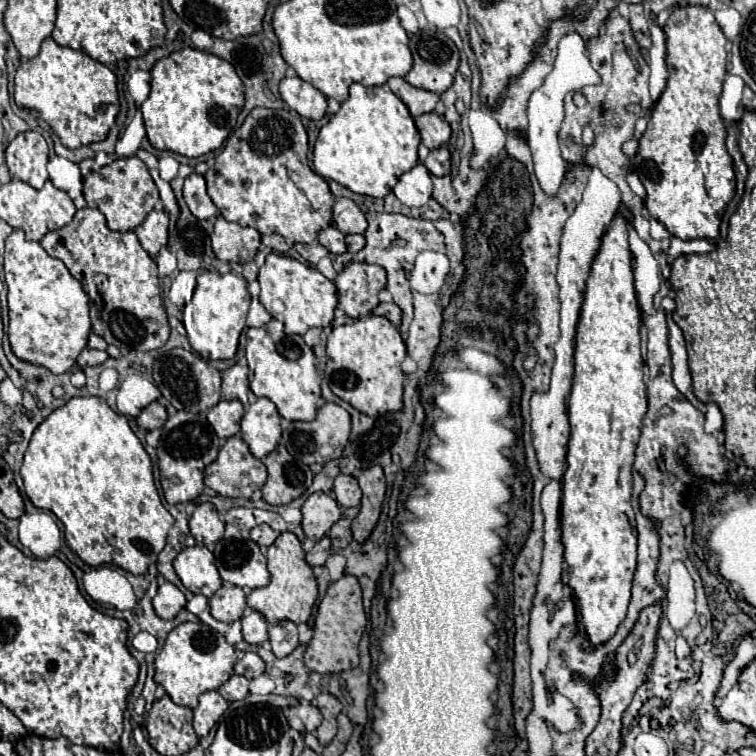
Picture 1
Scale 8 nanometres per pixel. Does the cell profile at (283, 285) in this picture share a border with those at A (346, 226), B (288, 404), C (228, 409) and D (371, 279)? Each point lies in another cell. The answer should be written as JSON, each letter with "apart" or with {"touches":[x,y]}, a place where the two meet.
{"A":"apart","B":{"touches":[277,319]},"C":"apart","D":{"touches":[336,293]}}

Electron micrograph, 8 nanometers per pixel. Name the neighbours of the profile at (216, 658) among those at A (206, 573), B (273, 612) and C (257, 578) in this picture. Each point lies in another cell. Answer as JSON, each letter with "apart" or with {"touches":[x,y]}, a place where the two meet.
{"A":"apart","B":"apart","C":"apart"}

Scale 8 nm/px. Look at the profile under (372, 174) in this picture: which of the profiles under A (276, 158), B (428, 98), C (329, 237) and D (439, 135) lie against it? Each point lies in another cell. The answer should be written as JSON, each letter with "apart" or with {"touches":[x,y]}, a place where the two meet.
{"A":{"touches":[319,174]},"B":{"touches":[401,99]},"C":"apart","D":{"touches":[417,129]}}

